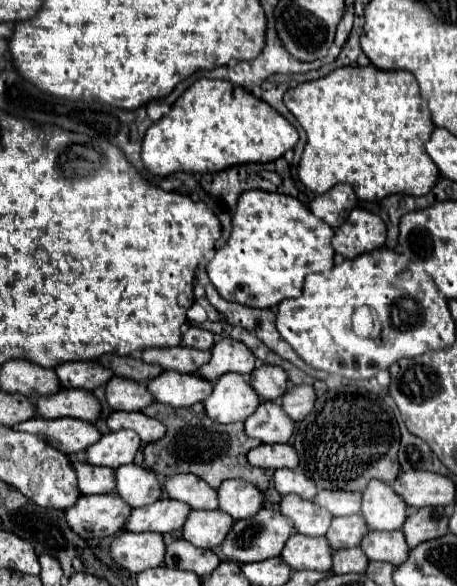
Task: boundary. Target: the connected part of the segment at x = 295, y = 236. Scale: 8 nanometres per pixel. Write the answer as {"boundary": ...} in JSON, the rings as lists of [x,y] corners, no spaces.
{"boundary":[[[261,189],[245,191],[241,193],[241,199],[237,201],[237,209],[231,221],[231,237],[227,239],[225,247],[221,247],[213,261],[207,265],[207,275],[227,301],[237,301],[239,305],[253,305],[253,307],[275,307],[283,299],[299,297],[303,289],[303,279],[309,273],[321,273],[329,271],[333,267],[333,229],[317,219],[301,201],[289,195],[279,193],[267,193]]]}

